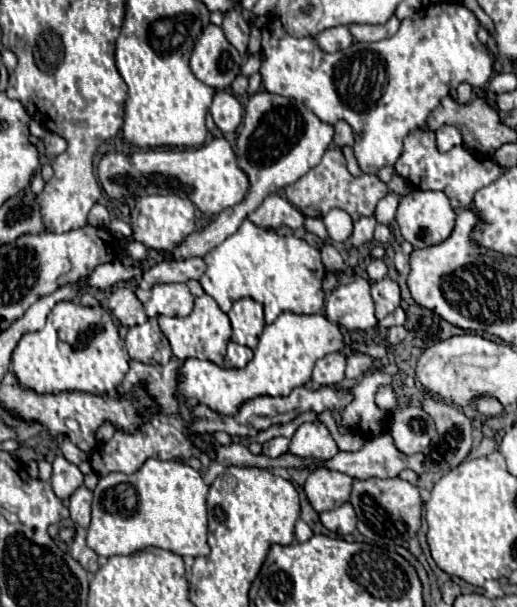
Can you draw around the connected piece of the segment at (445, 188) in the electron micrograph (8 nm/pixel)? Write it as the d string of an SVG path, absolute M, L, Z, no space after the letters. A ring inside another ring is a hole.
M416 128L404 138L404 152L396 162L396 172L418 190L442 190L448 196L454 210L470 208L476 190L500 178L500 166L494 160L488 160L488 156L472 154L464 146L440 152L436 148L436 136L428 128Z

